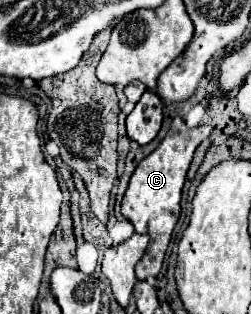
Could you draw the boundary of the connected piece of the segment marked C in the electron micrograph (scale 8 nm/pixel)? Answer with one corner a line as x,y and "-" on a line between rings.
176,116
172,120
172,126
168,130
168,134
164,136
164,140
158,144
158,148
154,152
150,152
134,170
130,184
126,188
126,194
122,198
122,216
134,224
134,230
138,234
148,234
150,236
150,246
146,248
144,256
140,258
140,262
136,264
136,280
148,280
148,278
156,278
160,268
162,268
162,260
164,260
164,252
170,244
170,236
172,230
180,218
180,198
182,198
182,186
186,182
186,172
188,166
192,162
192,154
198,148
198,144
208,138
208,134
212,132
212,126
202,124
196,128
188,128
186,122

